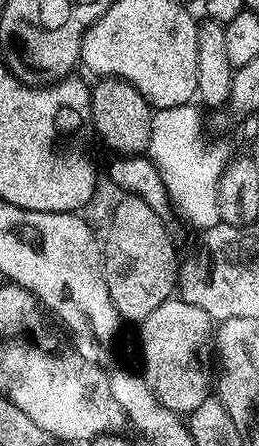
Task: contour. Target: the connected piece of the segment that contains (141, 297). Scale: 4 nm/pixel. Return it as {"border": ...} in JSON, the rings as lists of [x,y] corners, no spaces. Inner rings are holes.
{"border":[[[125,195],[121,197],[117,210],[113,213],[113,226],[109,229],[109,242],[103,245],[105,258],[105,278],[107,291],[111,291],[111,303],[115,303],[117,313],[126,322],[140,323],[160,304],[174,296],[179,285],[179,256],[173,246],[173,237],[164,225],[162,214],[155,212],[140,196]]]}

